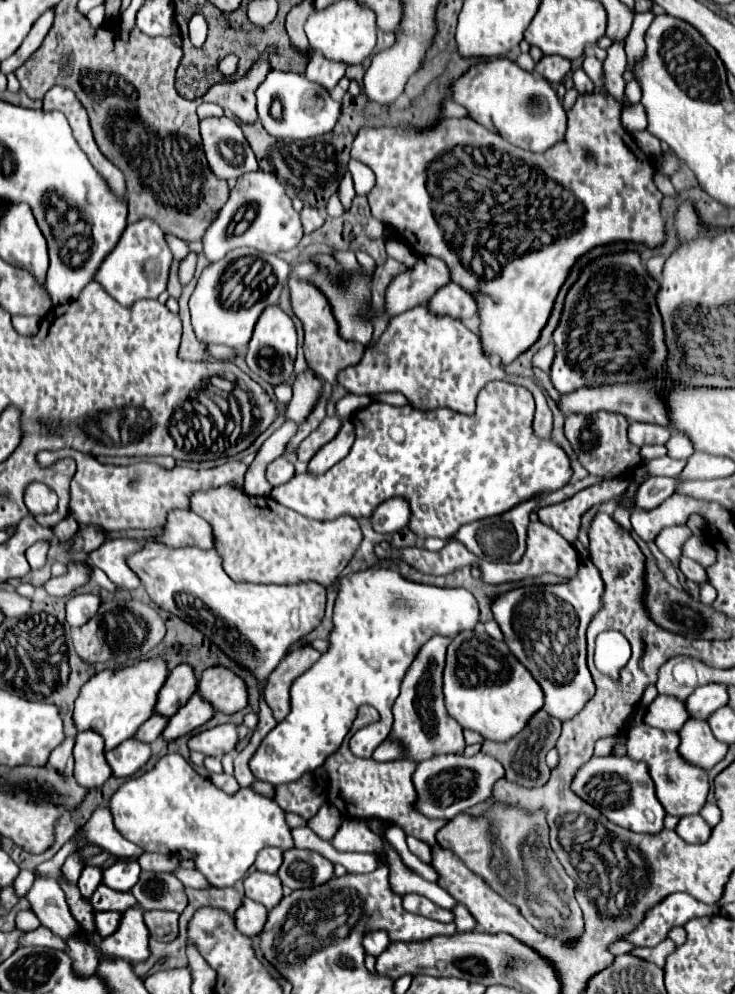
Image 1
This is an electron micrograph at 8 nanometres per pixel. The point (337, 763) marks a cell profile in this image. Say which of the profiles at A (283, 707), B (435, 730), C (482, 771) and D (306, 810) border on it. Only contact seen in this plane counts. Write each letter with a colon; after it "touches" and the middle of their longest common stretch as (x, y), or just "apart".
A: apart
B: touches (411, 759)
C: touches (416, 799)
D: touches (326, 795)

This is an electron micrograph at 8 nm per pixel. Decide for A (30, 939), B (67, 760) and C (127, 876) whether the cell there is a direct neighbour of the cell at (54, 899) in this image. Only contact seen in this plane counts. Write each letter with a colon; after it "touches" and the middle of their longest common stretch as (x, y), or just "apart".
A: touches (53, 932)
B: apart
C: apart

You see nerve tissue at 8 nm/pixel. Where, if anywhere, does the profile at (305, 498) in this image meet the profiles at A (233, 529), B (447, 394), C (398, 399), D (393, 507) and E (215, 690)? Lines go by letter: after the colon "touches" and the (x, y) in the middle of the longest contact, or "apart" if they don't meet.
A: touches (308, 517)
B: touches (476, 404)
C: touches (390, 404)
D: touches (394, 497)
E: apart

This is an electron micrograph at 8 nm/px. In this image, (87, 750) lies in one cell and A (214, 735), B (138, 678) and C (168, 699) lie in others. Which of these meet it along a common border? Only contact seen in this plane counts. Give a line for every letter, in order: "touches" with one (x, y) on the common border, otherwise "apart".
A: apart
B: touches (97, 733)
C: apart

